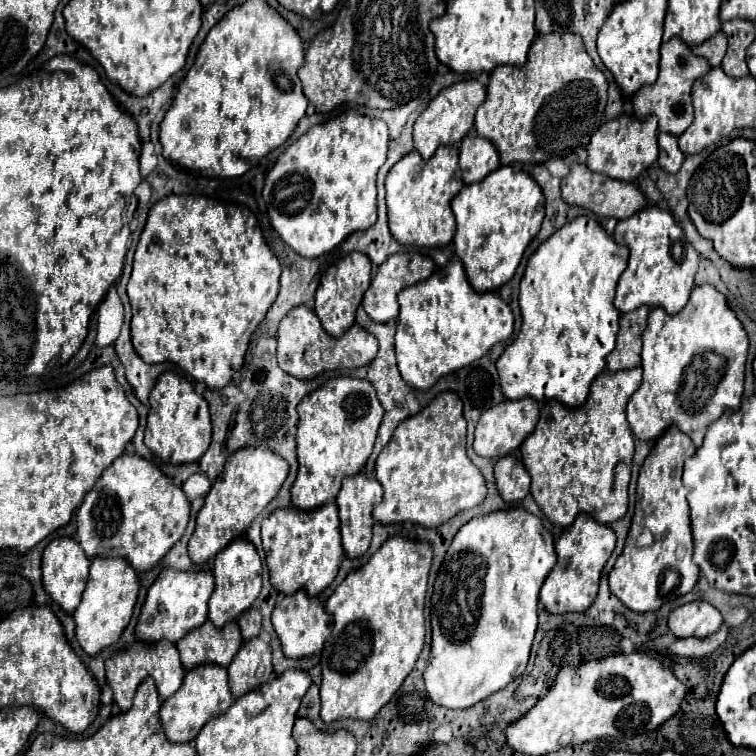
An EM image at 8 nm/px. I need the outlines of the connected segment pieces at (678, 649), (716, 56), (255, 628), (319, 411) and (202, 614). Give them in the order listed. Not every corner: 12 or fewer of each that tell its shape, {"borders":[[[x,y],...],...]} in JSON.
{"borders":[[[728,626],[706,638],[676,638],[668,644],[674,656],[706,656],[720,648]],[[716,32],[692,52],[720,66],[726,54],[726,36]],[[250,608],[238,618],[244,640],[256,638],[262,630],[258,608]],[[368,380],[300,402],[292,504],[334,500],[364,468],[384,408]],[[162,570],[136,638],[178,642],[208,620],[212,572]]]}

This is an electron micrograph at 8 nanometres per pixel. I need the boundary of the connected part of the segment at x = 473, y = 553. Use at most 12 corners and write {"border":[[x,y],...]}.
{"border":[[522,508],[454,536],[432,592],[430,700],[524,674],[556,564]]}

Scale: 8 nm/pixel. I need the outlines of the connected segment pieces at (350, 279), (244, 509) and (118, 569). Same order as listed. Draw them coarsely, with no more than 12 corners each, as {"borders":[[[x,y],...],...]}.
{"borders":[[[350,252],[320,278],[314,310],[340,338],[370,286],[366,254]],[[240,448],[188,542],[194,564],[240,538],[278,494],[288,462]],[[96,558],[74,612],[88,656],[118,642],[138,598],[124,558]]]}

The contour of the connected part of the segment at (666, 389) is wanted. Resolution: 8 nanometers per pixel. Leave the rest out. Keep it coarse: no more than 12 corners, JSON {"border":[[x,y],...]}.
{"border":[[696,286],[652,308],[638,440],[670,426],[696,446],[740,410],[748,334],[724,294]]}

